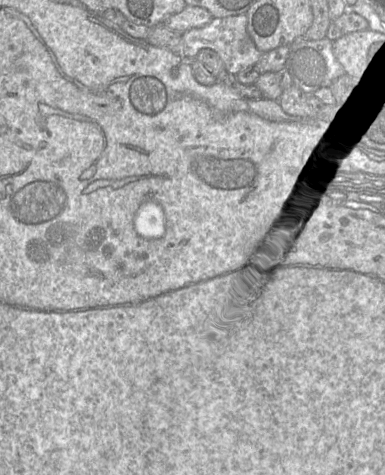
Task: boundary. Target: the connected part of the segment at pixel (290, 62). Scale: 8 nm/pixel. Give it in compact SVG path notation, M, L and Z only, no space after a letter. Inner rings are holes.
M327 37L320 40L299 39L293 42L284 67L290 73L293 84L307 94L320 87L331 86L334 79L346 72L334 55L333 41Z

